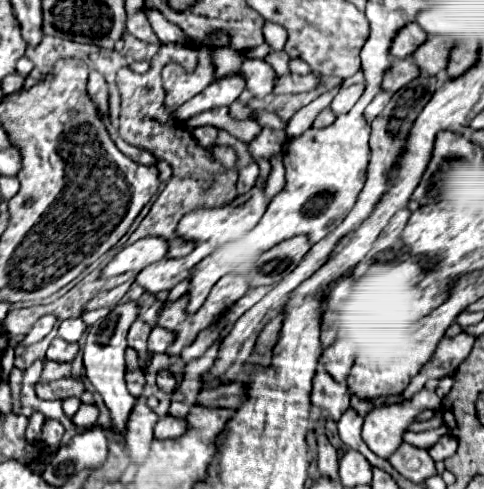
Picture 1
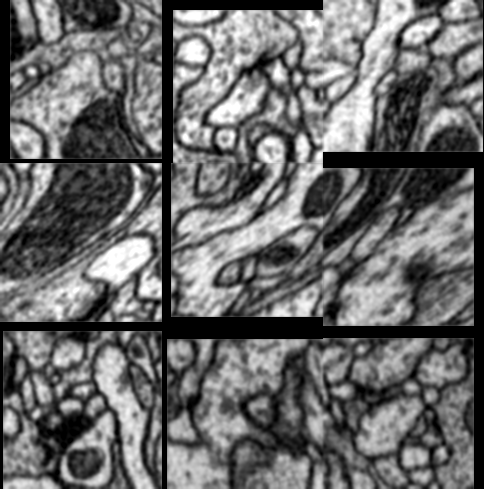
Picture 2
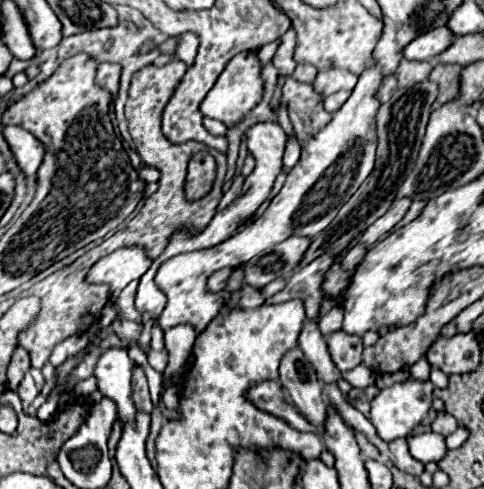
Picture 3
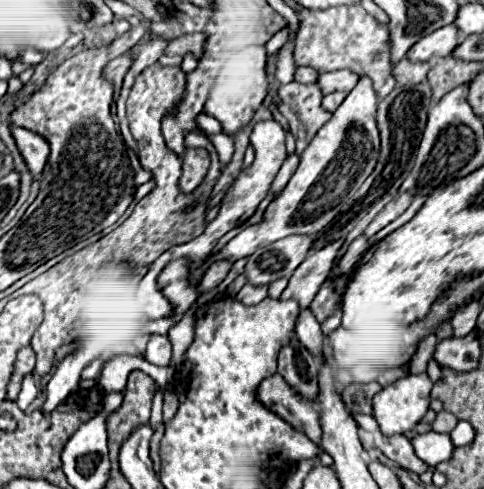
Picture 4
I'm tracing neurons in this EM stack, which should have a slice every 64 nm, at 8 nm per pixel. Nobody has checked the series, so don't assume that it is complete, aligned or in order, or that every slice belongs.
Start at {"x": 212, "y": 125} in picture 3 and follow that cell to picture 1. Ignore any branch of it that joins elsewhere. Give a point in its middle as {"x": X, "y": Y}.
{"x": 206, "y": 136}

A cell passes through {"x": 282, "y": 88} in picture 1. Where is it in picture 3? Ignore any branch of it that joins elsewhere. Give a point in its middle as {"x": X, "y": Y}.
{"x": 327, "y": 83}

